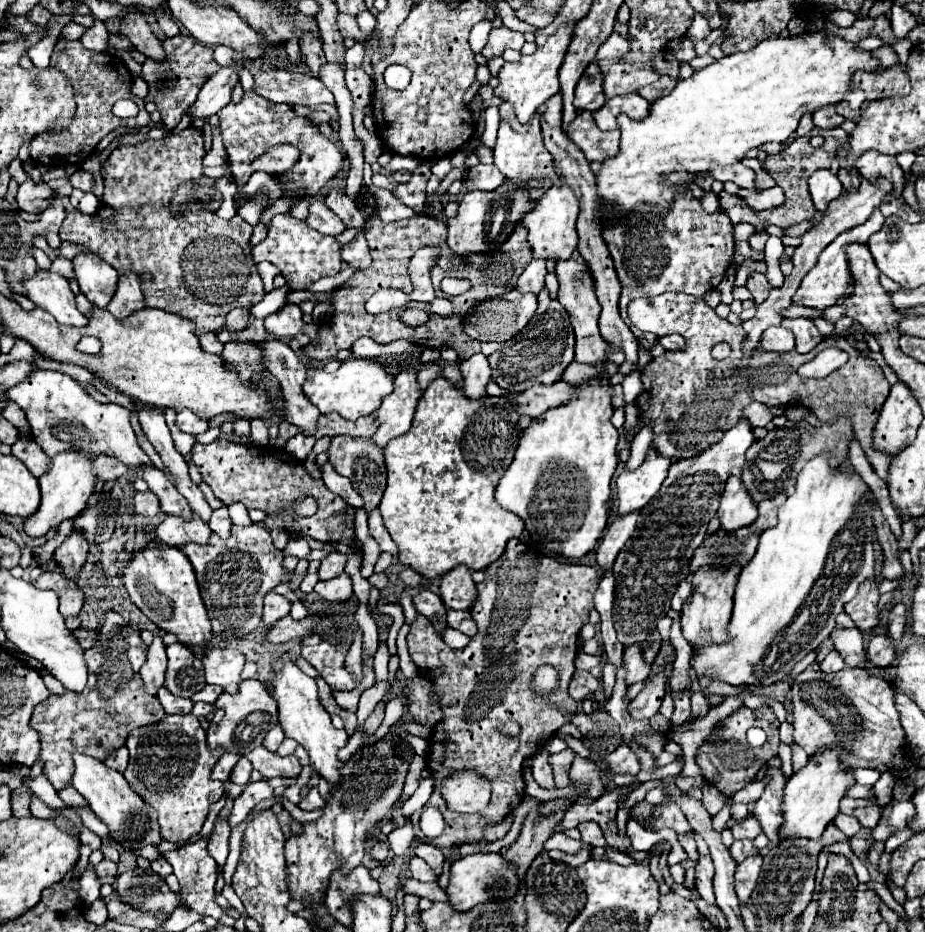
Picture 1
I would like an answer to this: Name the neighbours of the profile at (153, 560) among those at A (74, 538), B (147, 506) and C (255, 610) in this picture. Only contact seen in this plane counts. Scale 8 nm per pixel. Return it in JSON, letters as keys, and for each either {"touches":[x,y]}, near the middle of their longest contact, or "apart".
{"A":"apart","B":"apart","C":{"touches":[198,587]}}

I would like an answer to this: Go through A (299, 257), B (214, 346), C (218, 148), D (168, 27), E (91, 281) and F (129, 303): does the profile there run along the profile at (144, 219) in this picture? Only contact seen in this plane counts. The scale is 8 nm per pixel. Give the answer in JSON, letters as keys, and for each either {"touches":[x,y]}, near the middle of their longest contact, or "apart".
{"A":{"touches":[252,256]},"B":{"touches":[207,332]},"C":{"touches":[203,159]},"D":"apart","E":{"touches":[104,260]},"F":{"touches":[141,283]}}

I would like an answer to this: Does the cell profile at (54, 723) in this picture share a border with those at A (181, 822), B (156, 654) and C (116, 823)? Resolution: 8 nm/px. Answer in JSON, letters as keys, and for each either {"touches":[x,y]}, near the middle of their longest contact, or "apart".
{"A":{"touches":[142,726]},"B":{"touches":[141,675]},"C":{"touches":[82,753]}}

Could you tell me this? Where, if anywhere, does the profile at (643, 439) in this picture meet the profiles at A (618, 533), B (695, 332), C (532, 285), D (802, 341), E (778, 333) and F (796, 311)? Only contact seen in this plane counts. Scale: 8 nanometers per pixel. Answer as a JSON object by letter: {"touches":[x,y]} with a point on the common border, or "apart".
{"A":"apart","B":{"touches":[653,431]},"C":"apart","D":"apart","E":"apart","F":"apart"}

